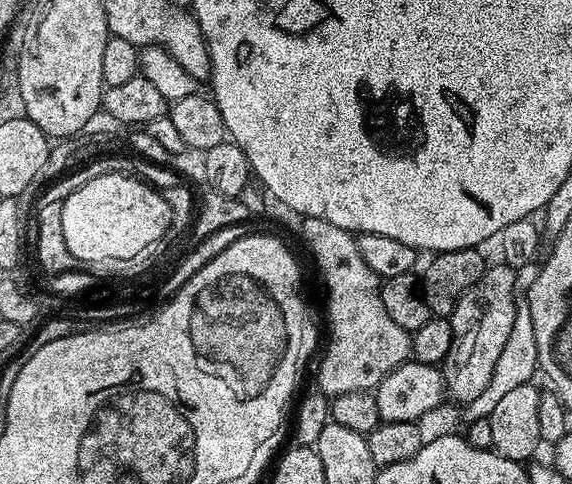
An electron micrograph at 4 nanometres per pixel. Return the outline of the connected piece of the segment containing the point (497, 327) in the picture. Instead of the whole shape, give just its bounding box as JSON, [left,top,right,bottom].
[441,264,517,404]

